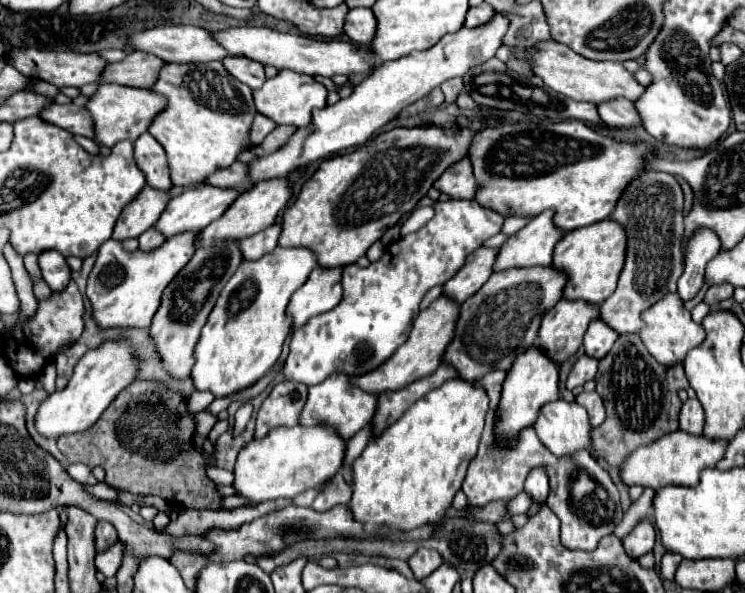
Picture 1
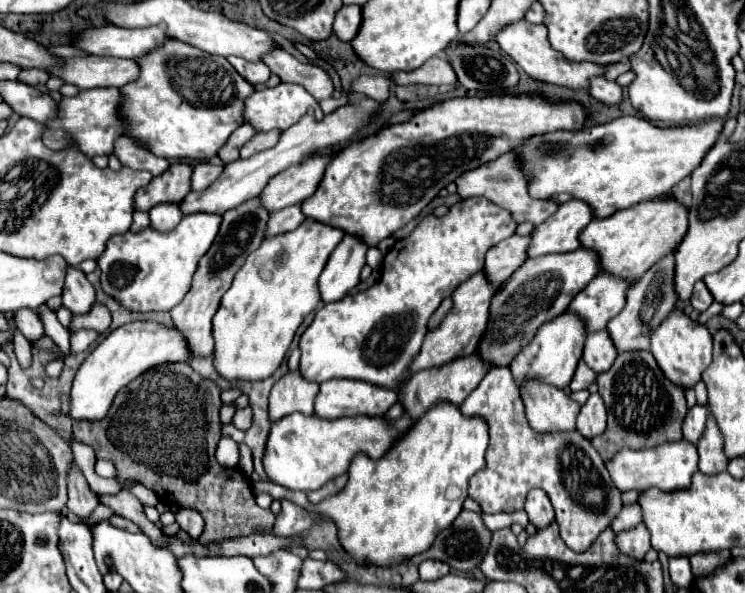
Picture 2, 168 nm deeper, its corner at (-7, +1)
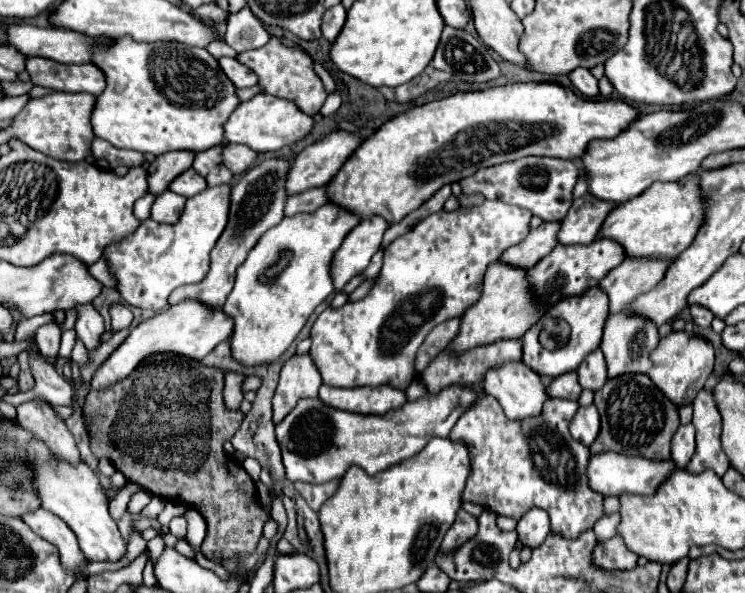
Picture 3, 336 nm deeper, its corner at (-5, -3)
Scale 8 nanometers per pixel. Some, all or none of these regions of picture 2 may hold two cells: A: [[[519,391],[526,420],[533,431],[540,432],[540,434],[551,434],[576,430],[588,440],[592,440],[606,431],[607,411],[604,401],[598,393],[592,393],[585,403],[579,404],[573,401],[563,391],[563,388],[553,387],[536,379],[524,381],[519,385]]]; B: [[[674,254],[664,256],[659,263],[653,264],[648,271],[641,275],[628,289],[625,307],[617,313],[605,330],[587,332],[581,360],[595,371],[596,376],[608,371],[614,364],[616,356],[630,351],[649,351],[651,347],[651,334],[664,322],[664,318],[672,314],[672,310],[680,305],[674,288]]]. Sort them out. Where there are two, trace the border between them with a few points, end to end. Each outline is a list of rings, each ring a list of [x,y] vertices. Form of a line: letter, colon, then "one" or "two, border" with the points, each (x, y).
A: two, border (581, 404), (575, 417), (576, 429)
B: two, border (604, 330), (607, 332), (618, 354)

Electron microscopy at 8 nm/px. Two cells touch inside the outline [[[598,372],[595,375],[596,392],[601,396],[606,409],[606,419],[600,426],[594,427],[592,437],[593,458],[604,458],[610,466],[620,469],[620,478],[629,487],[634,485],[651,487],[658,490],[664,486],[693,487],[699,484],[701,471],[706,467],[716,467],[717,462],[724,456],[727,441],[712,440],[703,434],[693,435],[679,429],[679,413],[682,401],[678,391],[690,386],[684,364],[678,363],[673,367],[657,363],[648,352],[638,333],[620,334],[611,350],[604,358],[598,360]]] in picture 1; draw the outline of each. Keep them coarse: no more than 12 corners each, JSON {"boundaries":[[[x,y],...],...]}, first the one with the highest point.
{"boundaries":[[[620,334],[594,381],[590,454],[620,468],[679,430],[684,364]],[[679,429],[630,453],[629,487],[699,484],[725,440]]]}

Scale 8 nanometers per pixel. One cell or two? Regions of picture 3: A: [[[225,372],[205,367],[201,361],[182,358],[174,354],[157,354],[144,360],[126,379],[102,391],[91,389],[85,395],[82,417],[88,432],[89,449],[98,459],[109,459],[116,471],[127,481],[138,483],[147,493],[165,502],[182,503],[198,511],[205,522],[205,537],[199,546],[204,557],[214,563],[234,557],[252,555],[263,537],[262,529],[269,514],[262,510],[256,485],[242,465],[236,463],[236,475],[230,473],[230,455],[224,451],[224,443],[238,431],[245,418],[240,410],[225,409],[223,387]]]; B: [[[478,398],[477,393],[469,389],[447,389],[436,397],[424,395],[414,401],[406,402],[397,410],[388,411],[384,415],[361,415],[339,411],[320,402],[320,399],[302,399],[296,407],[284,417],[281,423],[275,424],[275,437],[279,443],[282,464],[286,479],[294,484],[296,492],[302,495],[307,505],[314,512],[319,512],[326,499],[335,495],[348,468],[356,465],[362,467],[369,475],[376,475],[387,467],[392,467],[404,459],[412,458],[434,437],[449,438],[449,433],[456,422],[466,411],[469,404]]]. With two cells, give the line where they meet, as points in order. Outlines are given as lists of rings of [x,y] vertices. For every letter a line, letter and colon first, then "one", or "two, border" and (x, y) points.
A: one
B: two, border (338, 480), (332, 479), (328, 482), (320, 483), (297, 481), (294, 484)

